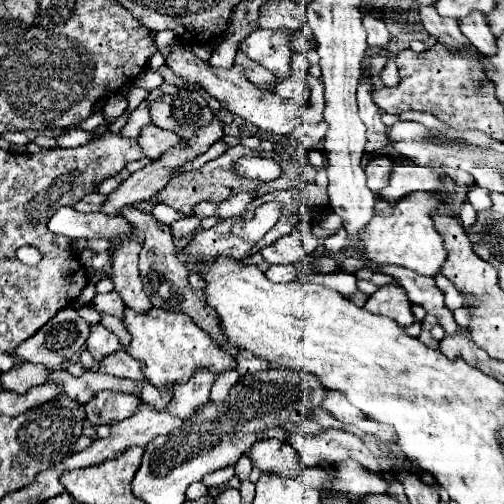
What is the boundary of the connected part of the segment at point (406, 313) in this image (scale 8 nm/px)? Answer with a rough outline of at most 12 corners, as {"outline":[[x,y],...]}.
{"outline":[[398,284],[380,286],[364,304],[402,328],[414,322],[412,302]]}

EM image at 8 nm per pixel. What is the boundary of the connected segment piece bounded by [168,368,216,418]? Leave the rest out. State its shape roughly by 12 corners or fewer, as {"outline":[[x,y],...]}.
{"outline":[[198,368],[174,386],[170,412],[186,418],[208,402],[214,372]]}

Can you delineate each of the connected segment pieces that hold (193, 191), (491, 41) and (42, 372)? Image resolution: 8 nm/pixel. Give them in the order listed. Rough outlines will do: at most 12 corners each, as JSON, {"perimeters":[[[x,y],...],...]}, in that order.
{"perimeters":[[[242,144],[202,168],[172,178],[154,204],[192,214],[238,192],[290,190],[290,178],[262,182],[240,176],[234,162],[266,156]],[[484,14],[460,18],[462,34],[480,54],[496,54]],[[22,362],[2,374],[2,386],[16,394],[44,384],[50,370]]]}

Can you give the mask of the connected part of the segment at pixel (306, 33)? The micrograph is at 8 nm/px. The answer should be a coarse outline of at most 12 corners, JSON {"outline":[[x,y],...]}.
{"outline":[[308,26],[294,32],[292,50],[308,52],[312,32]]}

